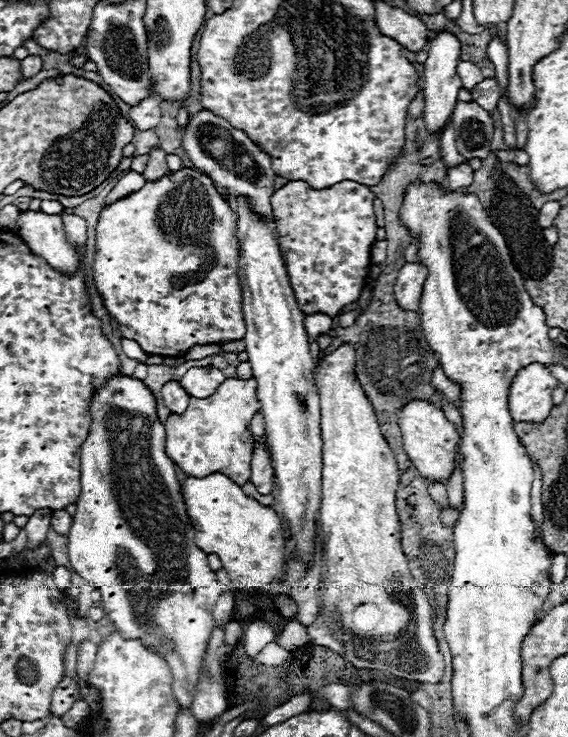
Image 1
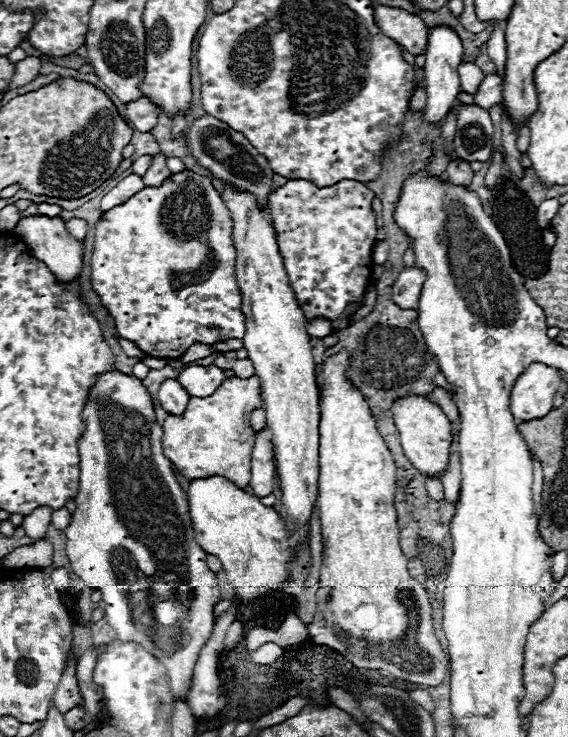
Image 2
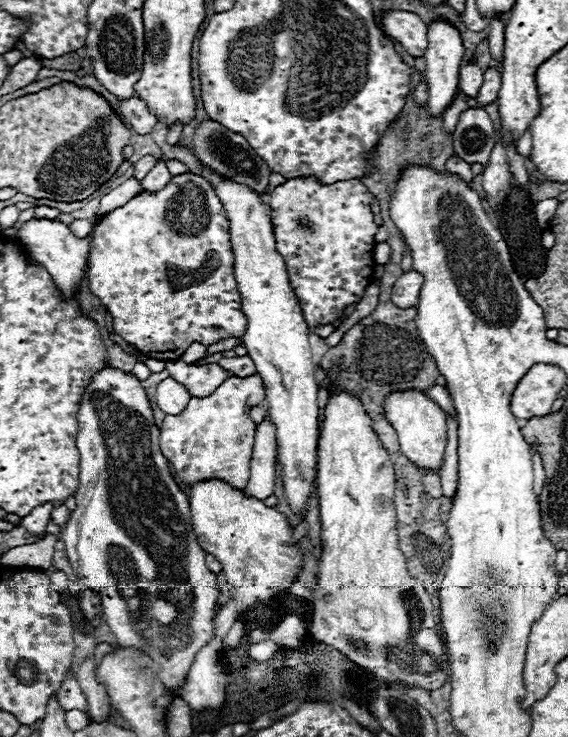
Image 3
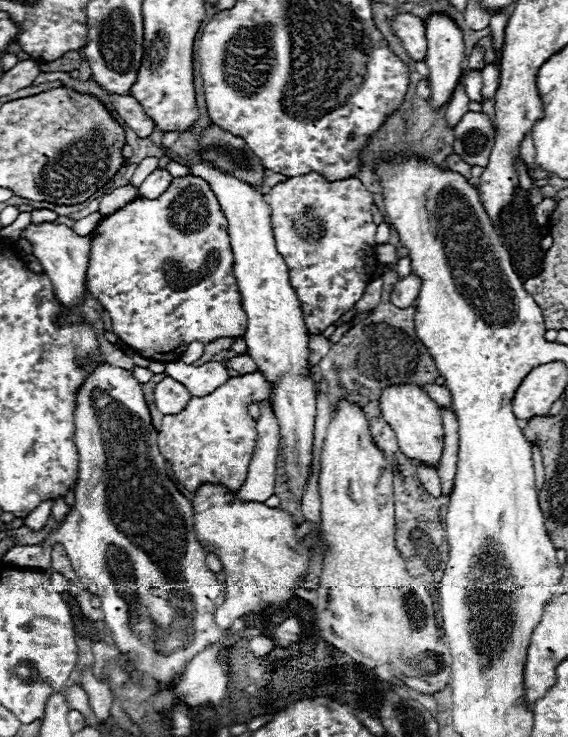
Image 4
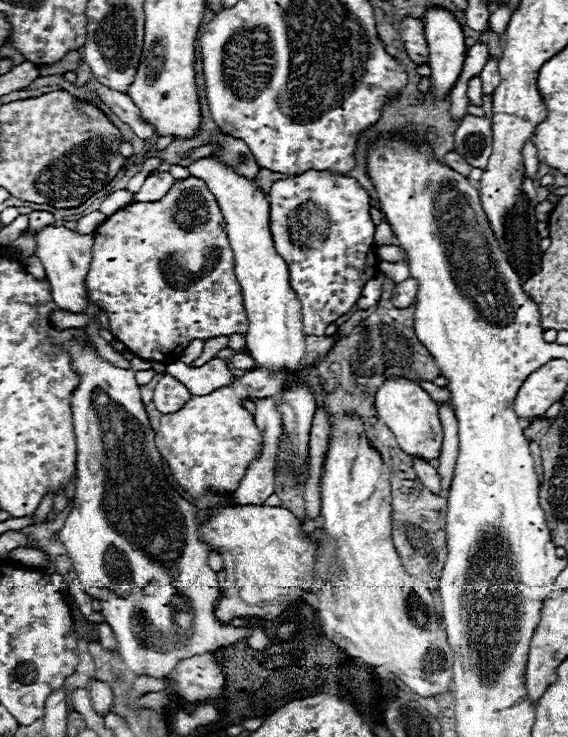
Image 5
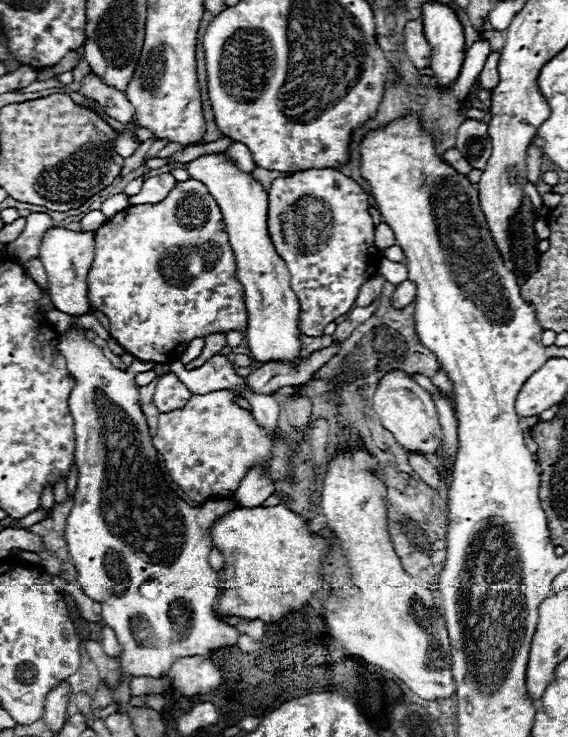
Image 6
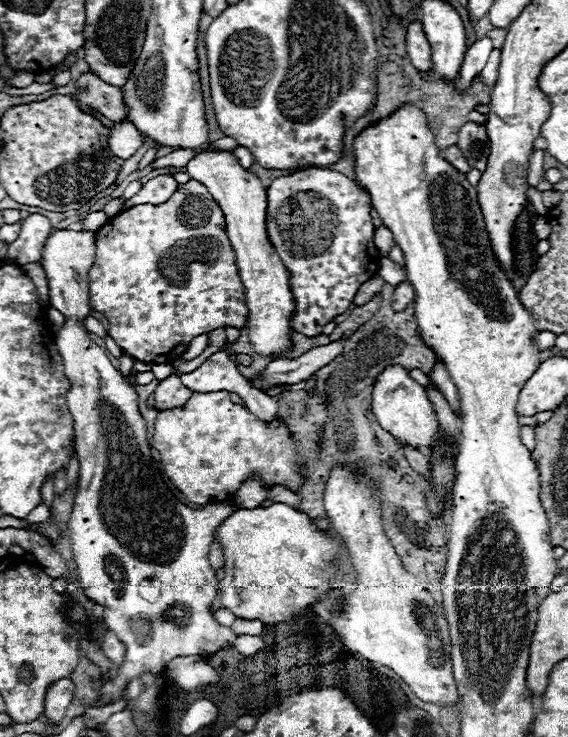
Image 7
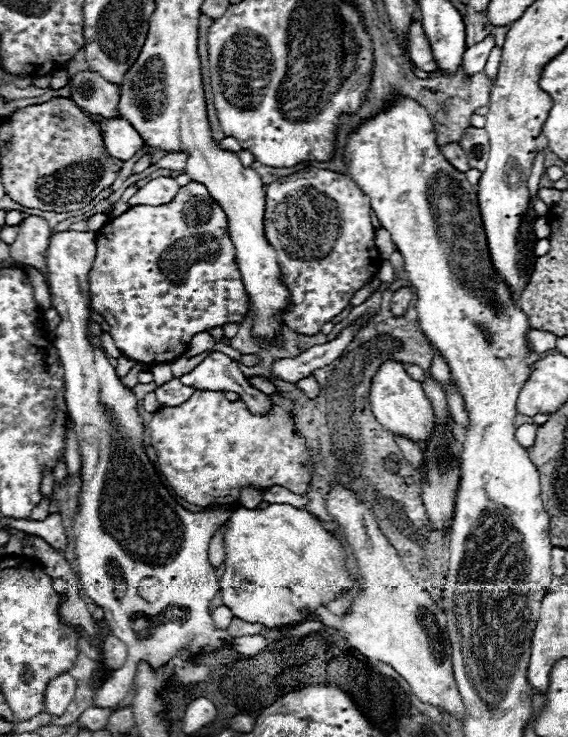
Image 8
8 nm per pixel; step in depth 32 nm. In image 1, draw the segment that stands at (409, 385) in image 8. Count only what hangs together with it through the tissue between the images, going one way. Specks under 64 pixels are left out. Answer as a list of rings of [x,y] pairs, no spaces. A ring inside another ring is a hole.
[[[410,400],[398,410],[398,426],[402,432],[402,444],[406,456],[412,460],[412,464],[418,468],[418,472],[428,478],[428,480],[438,480],[444,482],[448,474],[452,472],[454,458],[458,454],[458,444],[460,444],[460,434],[454,428],[452,422],[444,416],[440,408],[426,400]]]

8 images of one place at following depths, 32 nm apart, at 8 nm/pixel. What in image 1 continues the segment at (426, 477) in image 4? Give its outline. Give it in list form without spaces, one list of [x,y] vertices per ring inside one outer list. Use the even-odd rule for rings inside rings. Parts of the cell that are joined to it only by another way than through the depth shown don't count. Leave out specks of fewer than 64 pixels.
[[[428,482],[428,492],[430,496],[438,502],[438,504],[448,504],[448,496],[446,496],[446,488],[442,482]]]

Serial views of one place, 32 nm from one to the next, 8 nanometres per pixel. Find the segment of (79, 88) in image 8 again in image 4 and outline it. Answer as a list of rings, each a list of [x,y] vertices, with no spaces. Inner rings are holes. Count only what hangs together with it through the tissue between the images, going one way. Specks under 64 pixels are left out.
[[[108,92],[108,104],[118,114],[118,118],[128,124],[140,138],[148,138],[154,130],[154,122],[144,114],[140,104],[132,96],[120,96],[114,92]]]

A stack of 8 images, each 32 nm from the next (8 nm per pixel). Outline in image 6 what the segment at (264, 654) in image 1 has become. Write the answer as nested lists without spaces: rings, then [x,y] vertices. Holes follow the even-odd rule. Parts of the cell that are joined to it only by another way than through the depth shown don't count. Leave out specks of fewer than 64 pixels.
[[[240,620],[238,624],[234,624],[234,628],[238,632],[252,636],[252,638],[258,638],[258,640],[262,640],[262,636],[264,636],[264,622],[262,620]]]

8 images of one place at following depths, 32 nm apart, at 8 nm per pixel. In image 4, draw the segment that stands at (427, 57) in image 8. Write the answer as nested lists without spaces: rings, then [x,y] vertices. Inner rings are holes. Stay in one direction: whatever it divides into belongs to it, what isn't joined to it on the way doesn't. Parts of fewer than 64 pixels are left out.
[[[398,14],[392,20],[392,30],[404,44],[408,56],[412,60],[424,60],[426,58],[426,24],[418,16],[412,14]]]

